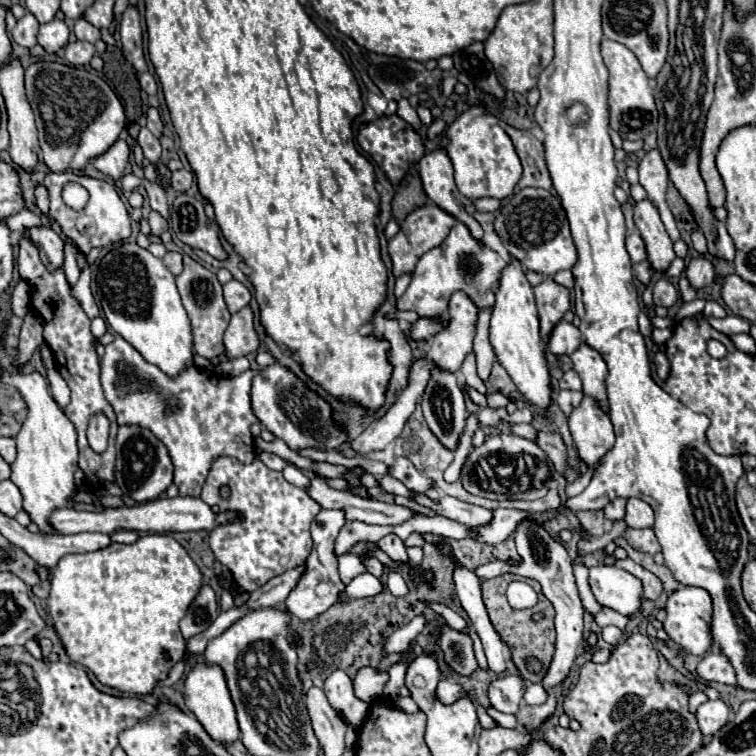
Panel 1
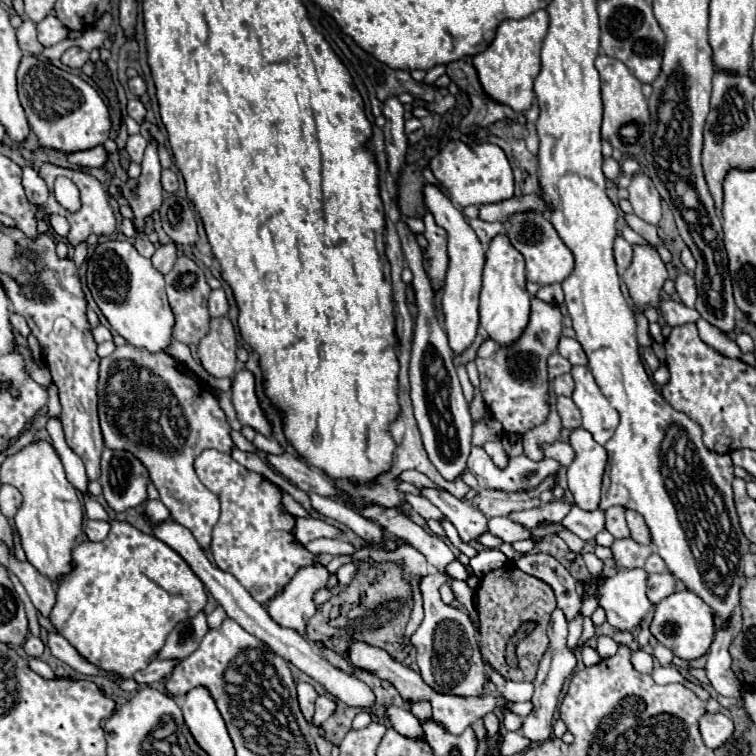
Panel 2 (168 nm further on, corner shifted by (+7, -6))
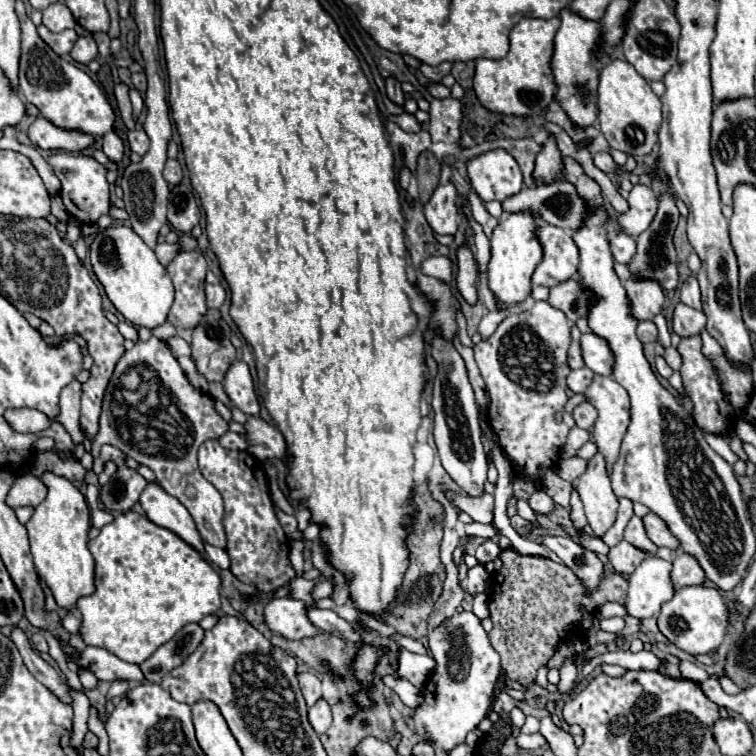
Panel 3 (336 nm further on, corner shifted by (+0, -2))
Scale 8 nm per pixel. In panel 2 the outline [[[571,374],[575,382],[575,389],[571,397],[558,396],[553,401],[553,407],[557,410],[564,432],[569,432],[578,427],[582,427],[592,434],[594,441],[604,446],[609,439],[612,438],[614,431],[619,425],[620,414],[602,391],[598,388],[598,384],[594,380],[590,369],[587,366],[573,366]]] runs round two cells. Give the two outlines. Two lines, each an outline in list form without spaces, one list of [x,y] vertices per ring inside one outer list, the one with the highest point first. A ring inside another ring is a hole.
[[[573,366],[571,374],[575,382],[571,398],[581,413],[581,427],[604,446],[616,431],[620,414],[602,394],[587,366]]]
[[[558,396],[553,401],[553,407],[562,419],[564,432],[578,429],[581,426],[581,413],[571,397]]]

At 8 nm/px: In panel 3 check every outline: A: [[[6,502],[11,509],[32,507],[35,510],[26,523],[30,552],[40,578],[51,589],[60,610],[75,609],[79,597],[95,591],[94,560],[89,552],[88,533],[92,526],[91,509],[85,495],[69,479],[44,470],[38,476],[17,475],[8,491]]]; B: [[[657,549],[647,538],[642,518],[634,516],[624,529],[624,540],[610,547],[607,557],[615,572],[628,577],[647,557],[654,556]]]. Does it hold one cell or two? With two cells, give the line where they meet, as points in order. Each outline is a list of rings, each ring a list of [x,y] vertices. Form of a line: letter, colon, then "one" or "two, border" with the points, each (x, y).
A: two, border (38, 476), (38, 479), (46, 489), (46, 494), (33, 507)
B: two, border (623, 540), (644, 550), (649, 555)

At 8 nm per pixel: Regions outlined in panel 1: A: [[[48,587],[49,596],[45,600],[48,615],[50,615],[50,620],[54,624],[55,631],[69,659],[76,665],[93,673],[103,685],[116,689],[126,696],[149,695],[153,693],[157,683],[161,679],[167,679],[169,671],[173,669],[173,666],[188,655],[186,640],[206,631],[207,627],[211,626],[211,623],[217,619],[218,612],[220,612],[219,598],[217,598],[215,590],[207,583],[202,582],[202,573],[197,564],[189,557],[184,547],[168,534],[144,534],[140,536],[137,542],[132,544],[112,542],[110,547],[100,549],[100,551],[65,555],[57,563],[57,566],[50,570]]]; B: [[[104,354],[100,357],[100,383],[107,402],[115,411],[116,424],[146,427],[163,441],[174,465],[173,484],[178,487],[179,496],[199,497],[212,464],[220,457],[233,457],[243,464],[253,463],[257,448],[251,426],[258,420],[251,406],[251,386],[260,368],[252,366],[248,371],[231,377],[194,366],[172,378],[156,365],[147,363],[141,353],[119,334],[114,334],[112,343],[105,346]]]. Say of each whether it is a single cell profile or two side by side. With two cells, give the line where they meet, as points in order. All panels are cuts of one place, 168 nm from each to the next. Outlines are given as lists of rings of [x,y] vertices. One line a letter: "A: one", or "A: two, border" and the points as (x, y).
A: two, border (203, 583), (198, 588), (178, 623), (180, 633), (186, 639)
B: one

